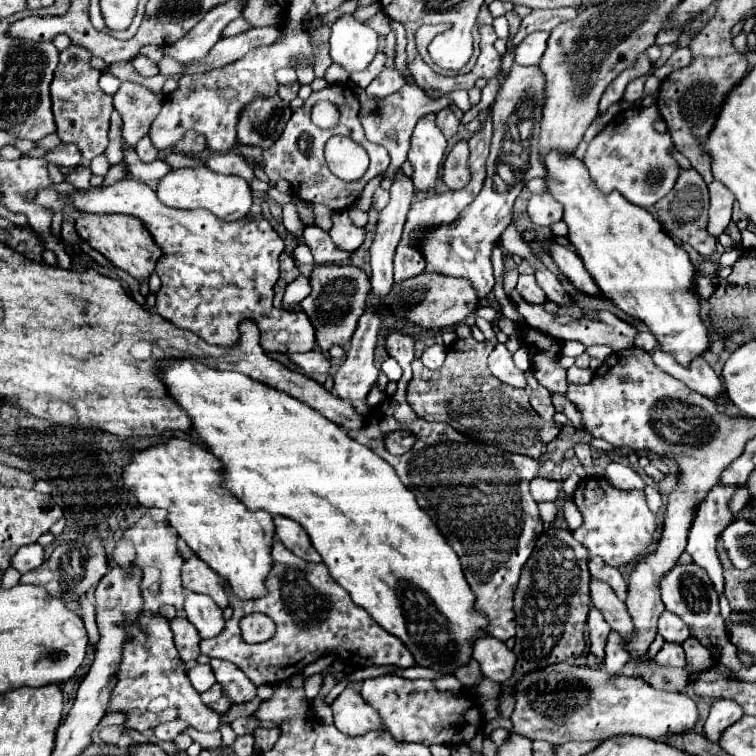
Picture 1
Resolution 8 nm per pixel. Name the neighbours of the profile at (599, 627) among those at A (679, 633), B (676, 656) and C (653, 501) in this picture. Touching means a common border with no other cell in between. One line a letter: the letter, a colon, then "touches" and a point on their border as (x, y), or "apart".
A: apart
B: apart
C: apart

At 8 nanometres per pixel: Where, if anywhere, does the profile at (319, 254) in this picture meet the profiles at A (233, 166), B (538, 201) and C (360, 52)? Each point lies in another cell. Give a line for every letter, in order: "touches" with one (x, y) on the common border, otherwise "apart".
A: apart
B: apart
C: apart

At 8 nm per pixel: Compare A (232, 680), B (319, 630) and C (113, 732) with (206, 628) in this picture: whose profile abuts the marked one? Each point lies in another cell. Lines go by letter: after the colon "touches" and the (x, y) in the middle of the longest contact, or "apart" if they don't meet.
A: apart
B: touches (218, 634)
C: apart

